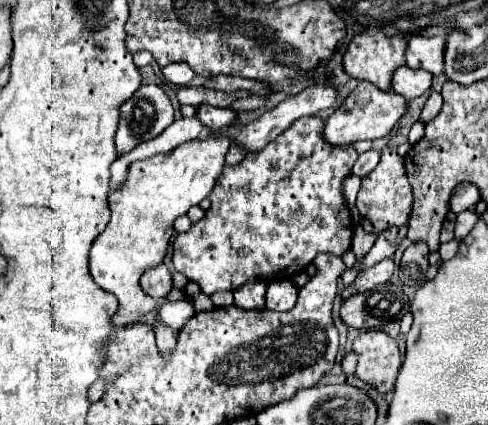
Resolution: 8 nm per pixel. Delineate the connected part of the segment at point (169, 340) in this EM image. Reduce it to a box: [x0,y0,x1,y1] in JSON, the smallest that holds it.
[152,319,178,359]

